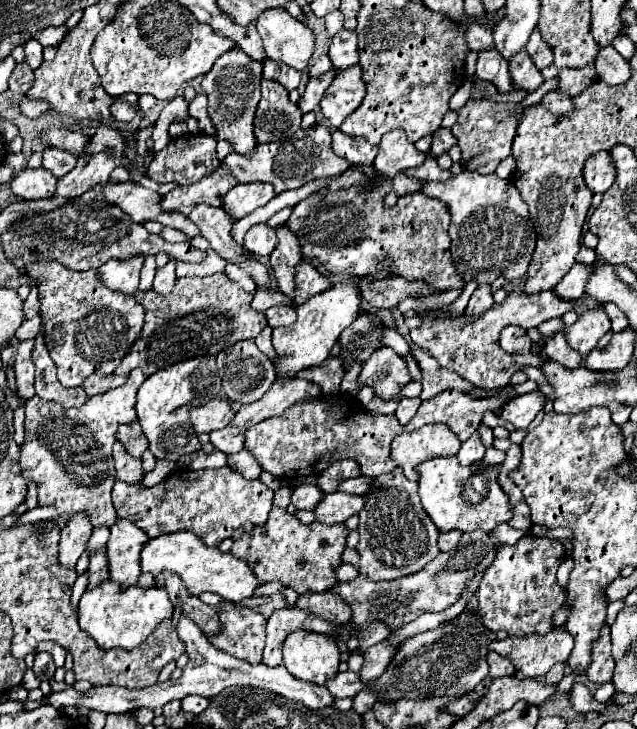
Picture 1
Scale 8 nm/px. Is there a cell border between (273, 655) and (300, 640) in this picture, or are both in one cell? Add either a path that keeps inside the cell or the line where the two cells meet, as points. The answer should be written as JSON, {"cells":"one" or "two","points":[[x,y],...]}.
{"cells":"two","points":[[283,665],[283,645],[289,633],[296,630],[307,630],[309,632],[331,635]]}

